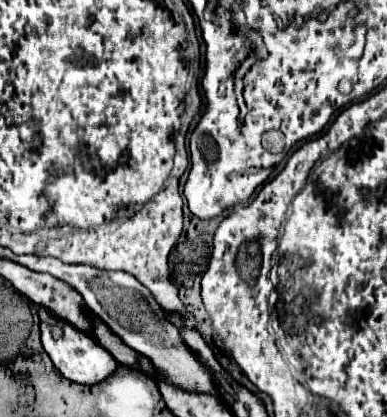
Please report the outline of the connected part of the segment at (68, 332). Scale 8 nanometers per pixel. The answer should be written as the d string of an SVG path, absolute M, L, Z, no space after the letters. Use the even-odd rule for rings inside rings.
M39 306L39 320L41 320L41 342L43 342L43 348L49 354L49 358L53 360L55 368L65 378L69 378L73 382L79 382L79 384L97 384L97 382L105 380L117 368L115 358L107 350L97 346L91 336L87 336L85 332L77 330L69 322L65 322L61 318L55 318L43 306Z

